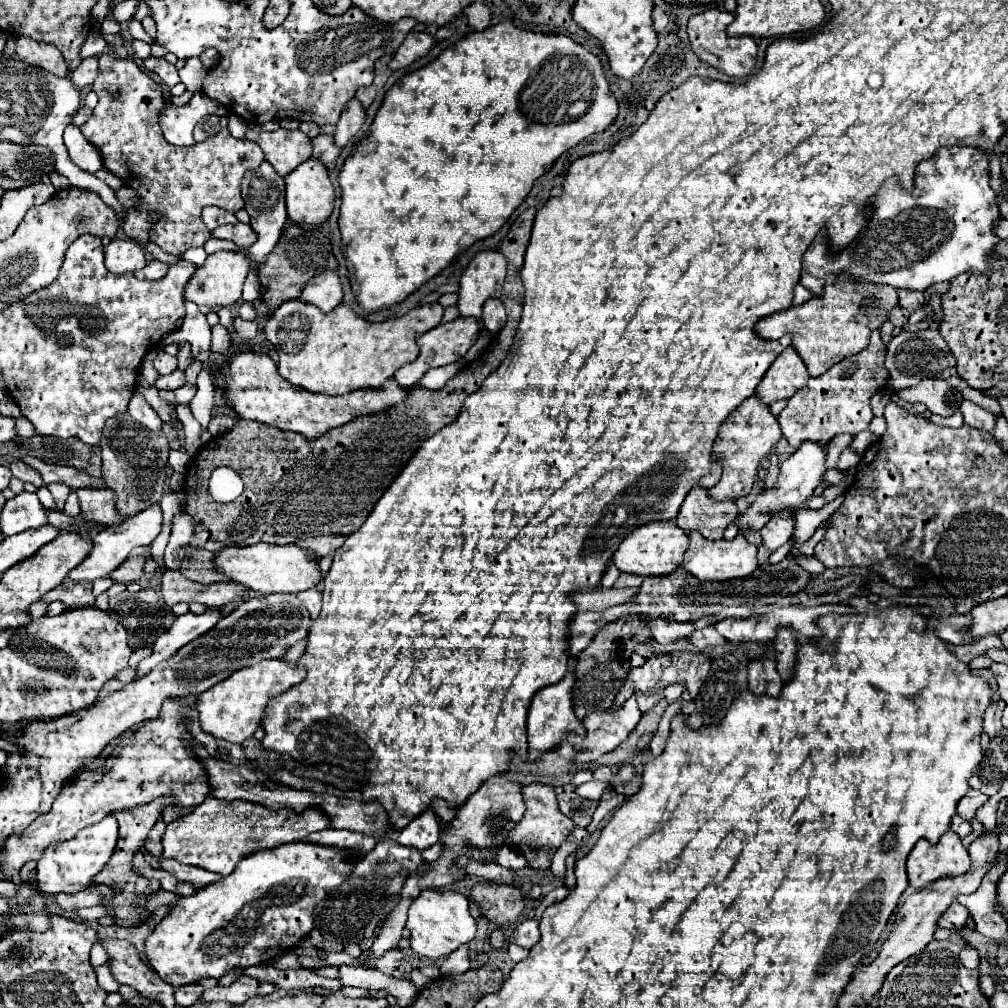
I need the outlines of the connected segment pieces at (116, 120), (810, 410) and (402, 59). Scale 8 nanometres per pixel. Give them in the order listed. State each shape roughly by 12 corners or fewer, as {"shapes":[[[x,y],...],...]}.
{"shapes":[[[99,55],[81,133],[157,213],[149,241],[181,255],[201,207],[243,209],[265,161],[229,129],[165,141],[163,91],[131,57]],[[885,345],[811,377],[781,411],[783,437],[831,441],[873,419]],[[411,31],[389,69],[409,67],[429,53],[433,37]]]}

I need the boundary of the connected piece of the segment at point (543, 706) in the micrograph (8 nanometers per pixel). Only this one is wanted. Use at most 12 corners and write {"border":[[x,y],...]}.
{"border":[[575,667],[535,693],[527,717],[529,761],[583,731],[573,709]]}

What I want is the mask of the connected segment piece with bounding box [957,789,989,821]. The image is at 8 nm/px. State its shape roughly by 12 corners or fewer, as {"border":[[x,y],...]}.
{"border":[[969,789],[957,805],[957,815],[965,821],[985,805],[985,793]]}

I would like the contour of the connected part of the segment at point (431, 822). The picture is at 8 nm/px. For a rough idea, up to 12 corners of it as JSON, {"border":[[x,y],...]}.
{"border":[[433,809],[423,811],[397,835],[401,845],[427,849],[439,841]]}

